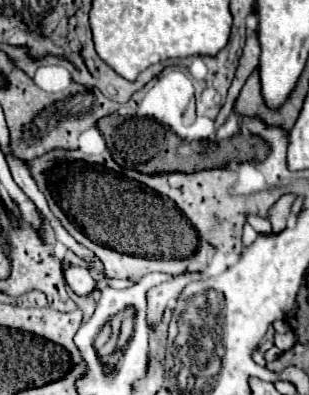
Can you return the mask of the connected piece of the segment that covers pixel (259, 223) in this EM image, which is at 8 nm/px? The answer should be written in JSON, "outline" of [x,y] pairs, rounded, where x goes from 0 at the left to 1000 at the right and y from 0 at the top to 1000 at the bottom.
{"outline":[[[819,539],[799,544],[799,565],[812,565],[832,590],[871,590],[871,580],[877,580],[877,559],[864,549],[838,549]]]}

